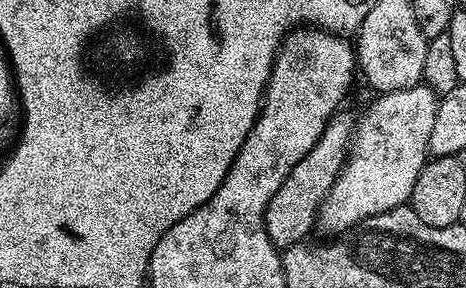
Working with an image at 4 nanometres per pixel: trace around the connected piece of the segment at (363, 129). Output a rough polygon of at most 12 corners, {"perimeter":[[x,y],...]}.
{"perimeter":[[395,90],[356,121],[317,211],[333,238],[408,205],[438,93]]}

